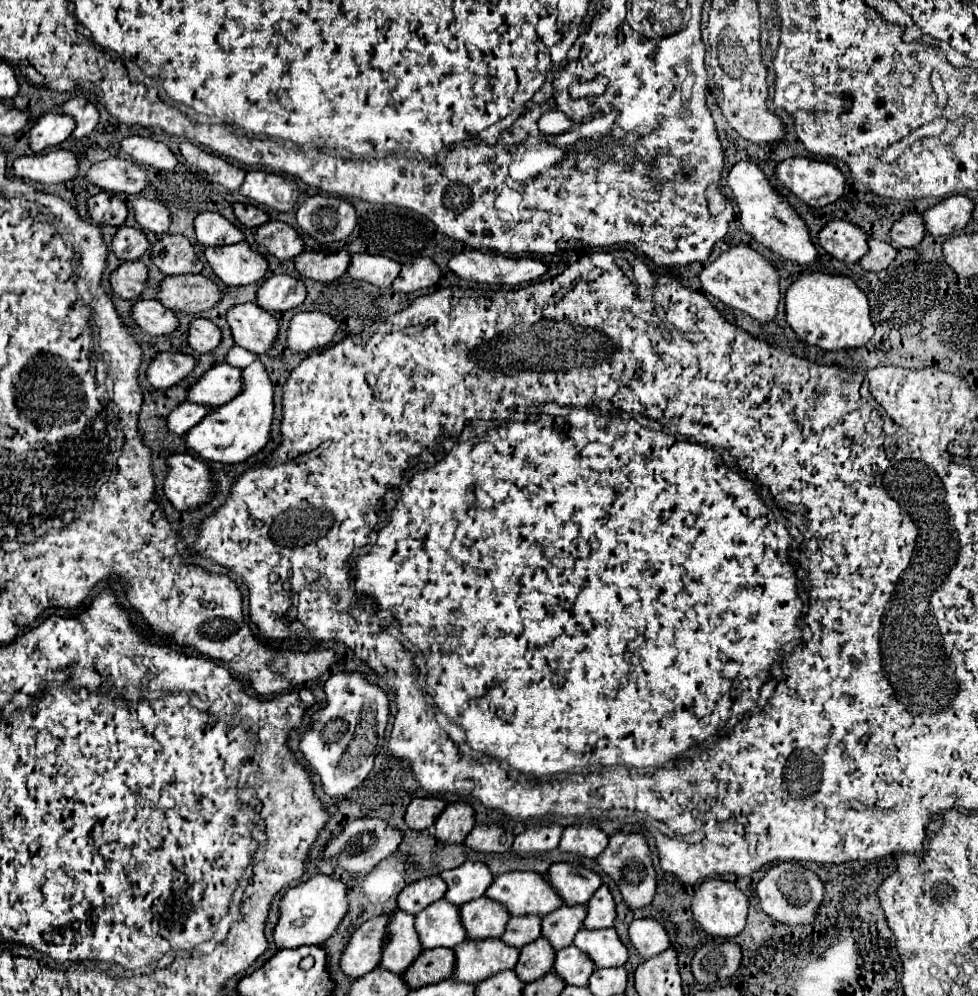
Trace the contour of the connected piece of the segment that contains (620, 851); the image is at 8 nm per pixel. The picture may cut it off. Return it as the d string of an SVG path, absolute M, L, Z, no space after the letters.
M618 832L618 834L610 836L610 844L606 846L606 850L596 860L602 866L602 870L616 880L626 904L632 910L644 908L646 904L652 902L652 898L656 894L656 872L654 872L648 842L642 834L622 834L622 832Z

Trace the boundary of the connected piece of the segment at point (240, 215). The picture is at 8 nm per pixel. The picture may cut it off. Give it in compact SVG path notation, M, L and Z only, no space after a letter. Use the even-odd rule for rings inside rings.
M234 204L234 214L248 228L258 228L260 224L266 224L270 220L264 210L260 210L252 204Z

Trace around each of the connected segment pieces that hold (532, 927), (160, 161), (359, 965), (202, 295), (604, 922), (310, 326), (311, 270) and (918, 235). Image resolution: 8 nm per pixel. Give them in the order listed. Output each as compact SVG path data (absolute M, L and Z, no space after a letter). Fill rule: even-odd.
M512 916L508 920L506 932L502 934L502 940L514 948L522 948L528 942L534 942L542 936L540 920L542 916Z
M128 136L122 140L122 150L136 162L144 164L156 170L174 170L178 164L176 156L170 152L170 148L162 142L142 138L142 136Z
M394 912L376 916L362 924L342 954L342 972L350 978L360 978L374 970L382 960L382 944L388 934L388 922Z
M202 274L166 276L158 290L158 300L176 312L200 314L212 310L222 300L222 292L216 282Z
M600 886L592 900L588 902L588 916L584 920L584 928L598 930L598 928L610 928L614 926L616 918L616 902L608 890L608 886Z
M298 312L288 328L286 346L292 352L312 352L332 344L338 332L338 322L324 312Z
M340 250L332 254L324 252L302 252L294 264L302 278L310 278L316 282L332 282L338 280L348 270L350 252Z
M906 214L892 226L890 232L894 244L898 246L916 246L926 236L926 224L922 214Z

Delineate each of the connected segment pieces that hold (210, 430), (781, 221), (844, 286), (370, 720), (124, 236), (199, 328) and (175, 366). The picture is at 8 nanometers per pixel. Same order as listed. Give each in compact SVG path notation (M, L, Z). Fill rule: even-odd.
M260 360L244 368L244 390L224 406L214 408L200 424L196 424L186 436L190 446L202 460L238 464L260 452L270 440L270 428L274 420L274 390L268 372Z
M754 162L734 164L728 174L728 186L732 188L740 208L740 222L754 240L758 240L762 246L768 246L778 256L798 264L812 264L816 260L816 246L810 240L806 222L794 210L794 206L774 190L770 180Z
M822 272L802 274L786 290L786 322L804 342L822 350L864 346L874 334L868 298L854 284L854 280L848 276L832 276Z
M360 672L334 674L328 678L324 690L328 702L312 716L312 726L302 734L300 750L310 768L320 776L324 792L330 796L342 796L370 774L374 758L384 742L390 702L388 692Z
M122 226L112 240L112 252L122 260L142 258L144 252L148 250L148 246L150 246L150 242L148 242L146 234L138 228L130 228L130 226Z
M196 318L188 328L186 340L196 352L214 352L222 340L222 332L214 322Z
M162 352L148 368L148 380L154 388L172 388L196 368L196 358L184 352Z

